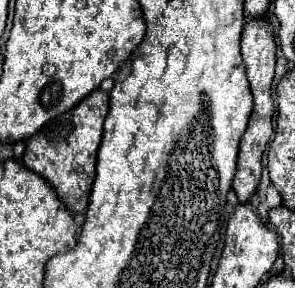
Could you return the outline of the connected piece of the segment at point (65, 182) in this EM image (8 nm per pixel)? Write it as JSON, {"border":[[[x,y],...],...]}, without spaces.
{"border":[[[95,89],[73,109],[55,117],[43,129],[27,139],[23,163],[37,175],[51,181],[57,195],[63,199],[69,211],[81,213],[87,209],[91,185],[95,179],[95,161],[97,147],[103,135],[103,121],[109,111],[109,95],[103,89]]]}

